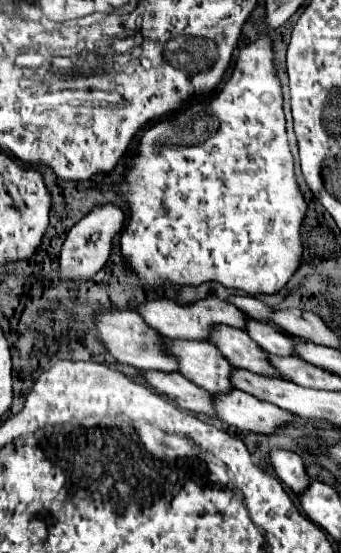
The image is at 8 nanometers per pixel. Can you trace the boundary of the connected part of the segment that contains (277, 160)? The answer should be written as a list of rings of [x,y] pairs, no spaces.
[[[261,37],[257,43],[251,43],[249,47],[245,47],[241,51],[231,79],[221,87],[221,91],[217,95],[207,97],[207,99],[199,99],[199,101],[187,105],[185,109],[181,109],[179,113],[175,113],[173,117],[159,121],[151,129],[145,129],[141,133],[139,149],[135,153],[137,155],[131,161],[127,161],[129,171],[127,171],[125,181],[117,187],[117,193],[121,193],[131,207],[129,209],[131,211],[129,223],[121,233],[119,245],[121,245],[121,253],[127,261],[127,265],[131,267],[131,271],[135,271],[139,275],[141,285],[159,287],[159,285],[163,285],[165,279],[171,283],[179,283],[179,285],[199,285],[205,281],[217,281],[225,287],[241,289],[249,295],[275,293],[275,291],[285,287],[285,283],[291,279],[291,275],[299,267],[299,259],[301,259],[299,227],[303,223],[307,205],[303,201],[303,195],[301,195],[297,181],[295,181],[295,175],[293,175],[293,157],[291,157],[289,145],[287,145],[281,85],[279,85],[279,79],[277,79],[277,73],[273,67],[273,53],[271,53],[269,37]]]

